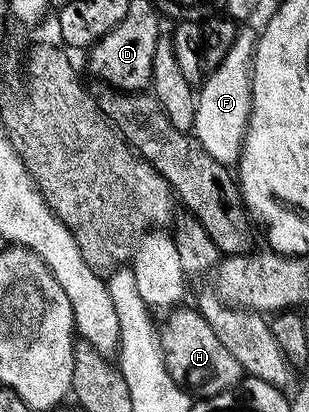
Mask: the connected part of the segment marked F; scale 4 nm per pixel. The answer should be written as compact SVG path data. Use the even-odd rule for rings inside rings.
M244 26L237 31L234 46L230 46L226 58L222 58L222 66L203 77L196 98L192 132L210 158L227 166L235 165L240 159L240 147L244 145L252 113L252 59L256 56L258 32L248 27L252 26Z

